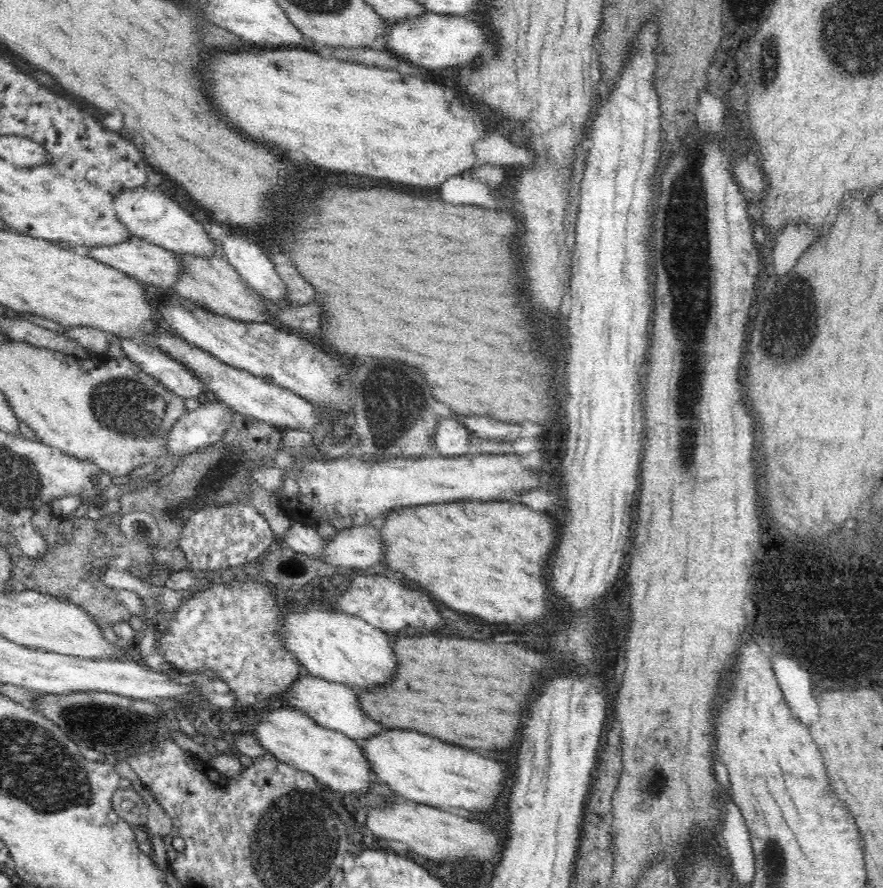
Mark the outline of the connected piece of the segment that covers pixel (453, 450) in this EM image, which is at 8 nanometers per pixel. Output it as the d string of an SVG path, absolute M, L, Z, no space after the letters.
M453 415L443 417L437 424L433 436L435 453L445 457L457 457L470 452L470 441L468 435L472 434Z

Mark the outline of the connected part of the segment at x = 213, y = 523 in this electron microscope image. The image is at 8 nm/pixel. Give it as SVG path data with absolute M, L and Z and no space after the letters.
M227 502L226 504L202 506L202 508L194 510L183 524L178 550L180 559L185 561L186 566L191 568L194 573L209 572L219 575L227 572L232 566L246 565L252 560L258 560L275 542L277 542L275 534L272 533L266 518L252 503Z

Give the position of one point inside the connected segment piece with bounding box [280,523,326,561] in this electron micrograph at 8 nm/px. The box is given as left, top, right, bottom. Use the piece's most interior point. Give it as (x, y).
(303, 538)

